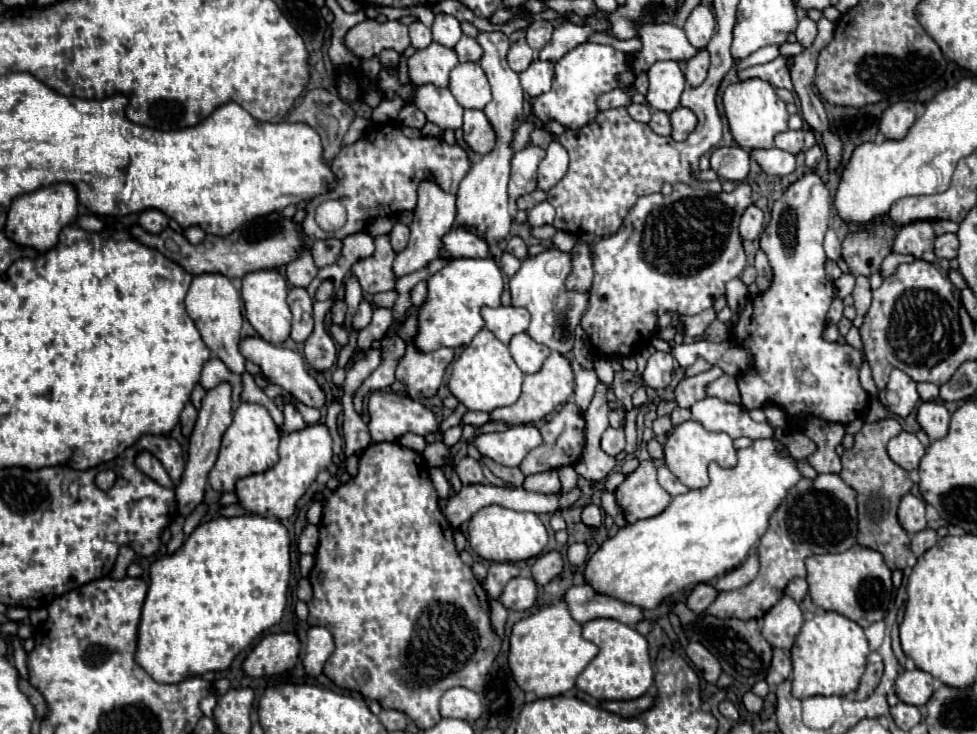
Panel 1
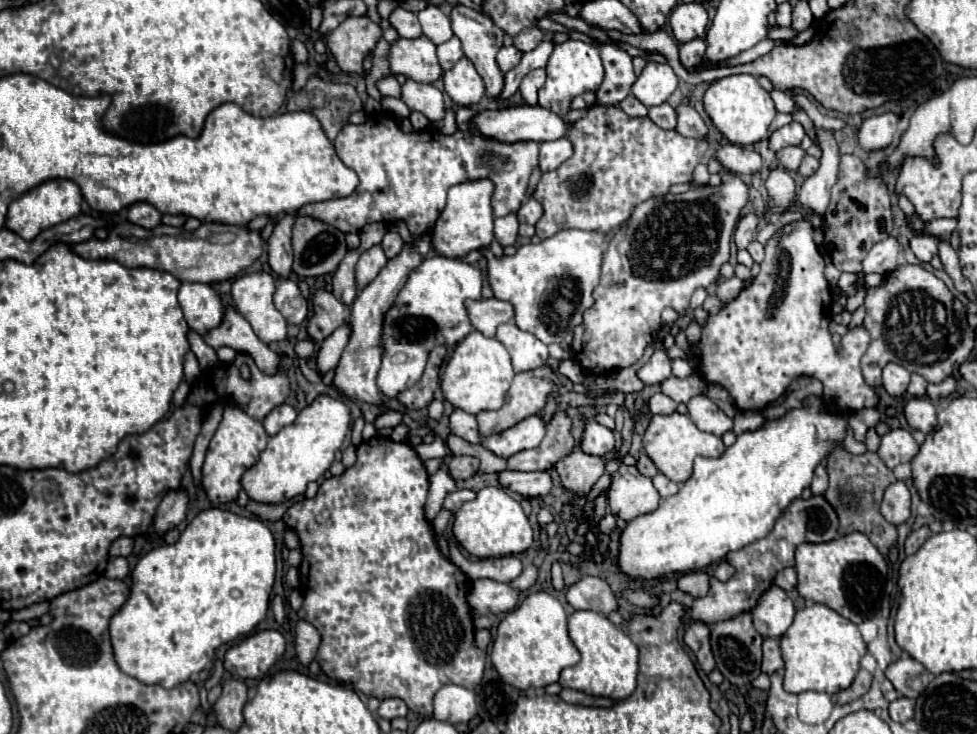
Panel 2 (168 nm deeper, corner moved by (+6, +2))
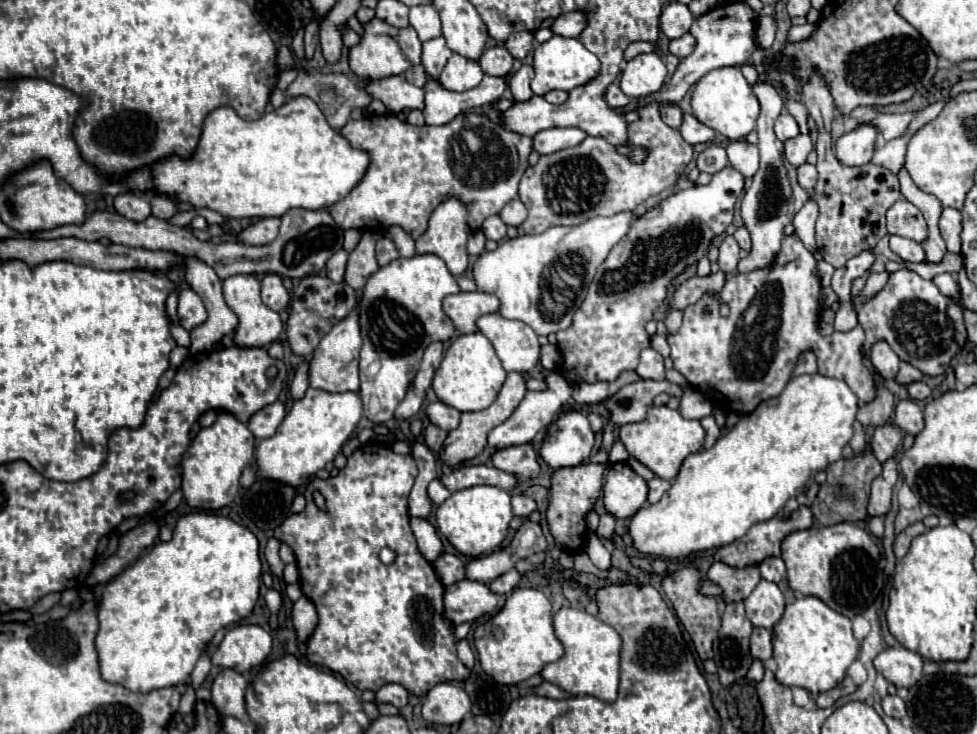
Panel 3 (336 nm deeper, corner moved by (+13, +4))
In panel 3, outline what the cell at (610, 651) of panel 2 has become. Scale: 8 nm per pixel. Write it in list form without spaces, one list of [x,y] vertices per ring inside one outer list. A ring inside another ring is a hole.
[[[561,607],[553,617],[553,627],[557,639],[565,647],[565,655],[545,665],[541,677],[549,683],[559,685],[571,695],[591,695],[601,701],[615,701],[619,689],[619,663],[621,663],[621,637],[619,633],[601,623],[597,617],[587,611],[579,611],[573,607]]]

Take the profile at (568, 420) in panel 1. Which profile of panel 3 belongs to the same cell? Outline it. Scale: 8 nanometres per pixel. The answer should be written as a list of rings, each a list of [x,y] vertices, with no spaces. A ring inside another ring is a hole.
[[[531,443],[499,449],[493,453],[491,463],[501,471],[507,471],[519,477],[537,477],[541,471],[539,455]]]

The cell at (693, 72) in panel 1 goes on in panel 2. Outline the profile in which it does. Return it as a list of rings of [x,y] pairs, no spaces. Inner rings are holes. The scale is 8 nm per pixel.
[[[692,39],[688,43],[680,45],[680,61],[686,69],[692,69],[696,63],[702,61],[706,51],[706,41],[704,39]]]

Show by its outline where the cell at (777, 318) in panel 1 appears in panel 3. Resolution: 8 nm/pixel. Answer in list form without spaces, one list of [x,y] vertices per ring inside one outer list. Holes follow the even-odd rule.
[[[795,235],[783,239],[777,263],[727,279],[721,289],[721,301],[729,305],[729,317],[719,315],[719,301],[709,295],[703,295],[695,305],[687,307],[679,331],[667,335],[673,367],[689,385],[703,391],[715,407],[727,413],[751,413],[761,401],[781,395],[791,379],[797,357],[803,351],[813,351],[821,375],[843,379],[851,391],[859,395],[859,407],[871,403],[877,395],[877,383],[863,365],[863,327],[857,325],[849,332],[819,335],[821,283],[817,277],[817,261]]]

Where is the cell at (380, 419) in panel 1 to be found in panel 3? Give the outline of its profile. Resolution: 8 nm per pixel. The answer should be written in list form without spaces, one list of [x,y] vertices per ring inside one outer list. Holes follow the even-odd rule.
[[[355,307],[347,319],[341,319],[319,343],[313,351],[309,379],[311,387],[331,391],[331,393],[345,393],[355,391],[359,393],[359,347],[363,345],[363,337],[359,331],[359,309]]]

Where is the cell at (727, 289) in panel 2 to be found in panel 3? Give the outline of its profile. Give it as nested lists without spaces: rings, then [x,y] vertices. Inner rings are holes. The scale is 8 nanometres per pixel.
[[[725,237],[721,247],[719,247],[719,269],[723,273],[733,273],[737,269],[739,261],[739,245],[735,243],[733,237]]]

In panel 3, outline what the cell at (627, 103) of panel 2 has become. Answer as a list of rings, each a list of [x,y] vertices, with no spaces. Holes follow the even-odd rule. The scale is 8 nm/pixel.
[[[611,83],[611,87],[607,87],[607,103],[609,107],[617,109],[617,107],[625,107],[627,103],[631,103],[631,99],[621,91],[617,83]]]

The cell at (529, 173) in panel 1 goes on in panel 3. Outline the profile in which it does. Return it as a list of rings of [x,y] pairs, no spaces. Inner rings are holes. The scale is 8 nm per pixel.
[[[461,113],[451,123],[441,127],[415,127],[409,123],[399,121],[395,115],[369,115],[363,119],[349,119],[345,127],[339,131],[351,147],[367,151],[371,163],[363,175],[363,179],[353,187],[353,191],[333,203],[329,209],[329,215],[339,223],[341,229],[373,229],[375,221],[383,227],[399,225],[403,227],[413,239],[419,239],[419,235],[425,233],[429,215],[433,209],[449,195],[455,195],[463,199],[469,205],[469,225],[471,229],[479,229],[481,223],[497,215],[511,199],[517,197],[517,185],[521,175],[525,173],[527,157],[533,151],[533,139],[507,131],[503,125],[489,121],[487,117],[479,113]]]

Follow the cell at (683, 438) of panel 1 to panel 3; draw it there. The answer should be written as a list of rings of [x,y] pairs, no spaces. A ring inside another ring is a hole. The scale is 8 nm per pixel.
[[[667,405],[661,407],[651,407],[647,411],[645,421],[641,423],[629,423],[621,427],[621,441],[629,455],[639,459],[643,465],[647,465],[657,477],[661,479],[675,479],[679,473],[679,467],[683,459],[691,453],[697,453],[703,449],[705,443],[705,429],[701,427],[699,421],[689,421],[683,419],[679,411],[669,409]]]

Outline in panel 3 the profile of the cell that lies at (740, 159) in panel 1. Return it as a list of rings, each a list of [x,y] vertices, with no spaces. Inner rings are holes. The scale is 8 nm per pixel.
[[[731,141],[727,145],[729,165],[735,167],[743,177],[753,177],[759,167],[759,151],[747,141]]]

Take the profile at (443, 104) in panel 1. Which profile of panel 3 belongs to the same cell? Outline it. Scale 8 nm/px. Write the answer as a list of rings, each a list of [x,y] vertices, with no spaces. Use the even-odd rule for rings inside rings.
[[[403,75],[375,79],[367,85],[367,93],[375,99],[381,99],[389,113],[401,113],[403,109],[423,109],[423,95],[421,87],[409,83]]]

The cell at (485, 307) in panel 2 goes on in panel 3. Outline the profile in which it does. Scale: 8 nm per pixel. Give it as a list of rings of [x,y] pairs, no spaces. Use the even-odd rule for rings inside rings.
[[[481,291],[457,293],[457,295],[445,297],[443,309],[455,323],[457,331],[475,333],[479,317],[499,311],[499,299],[495,295],[481,293]]]

